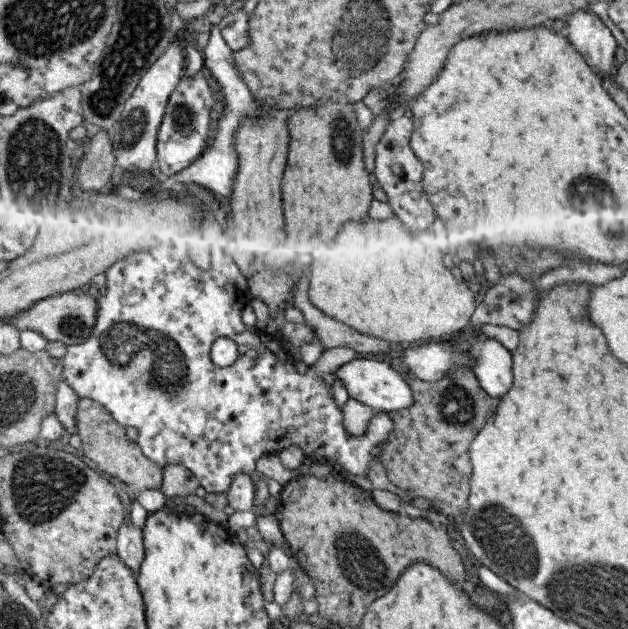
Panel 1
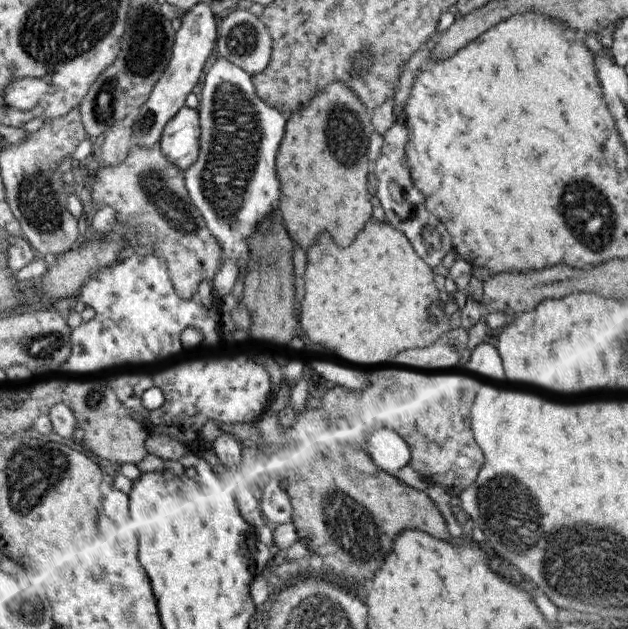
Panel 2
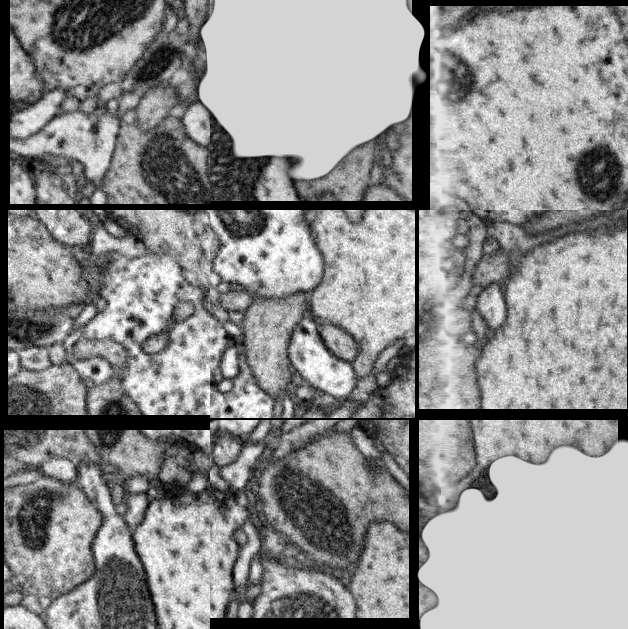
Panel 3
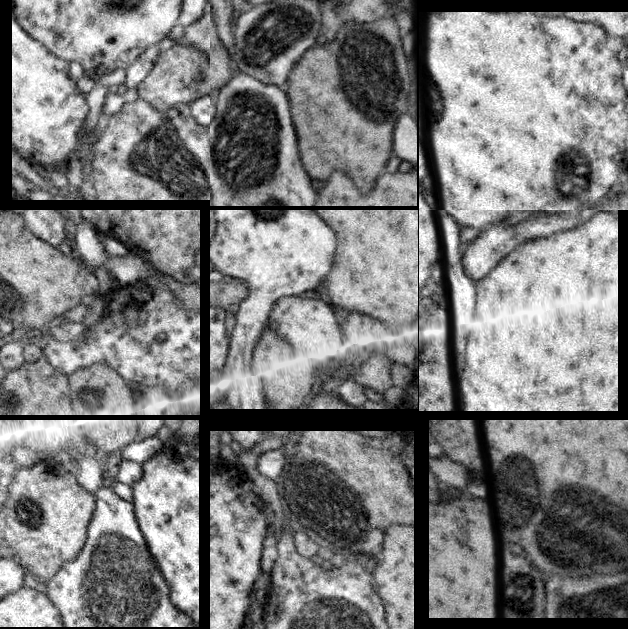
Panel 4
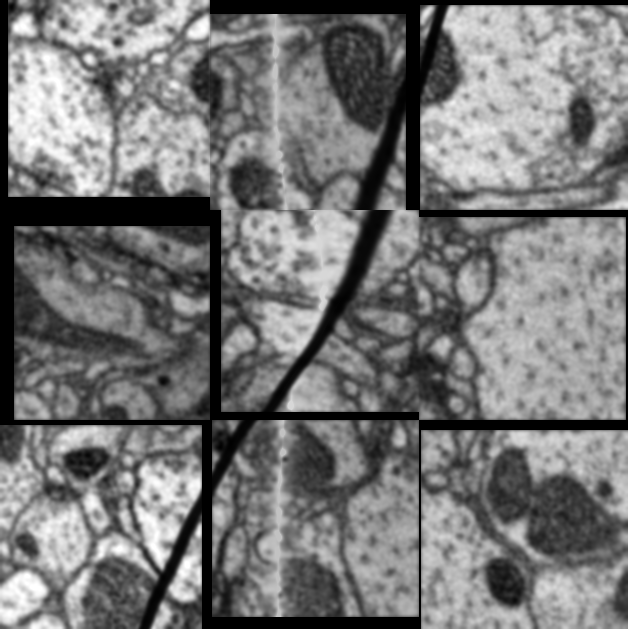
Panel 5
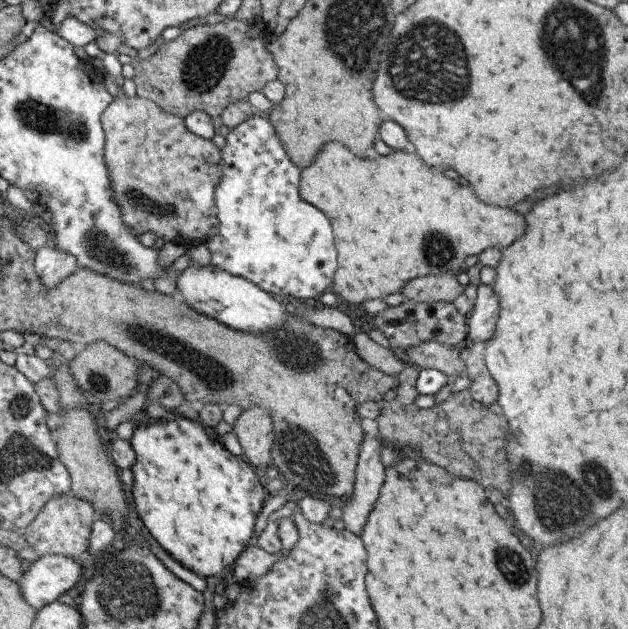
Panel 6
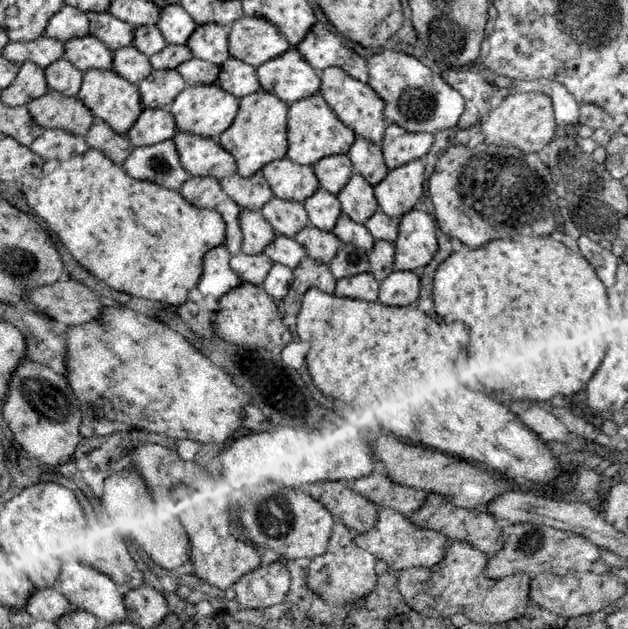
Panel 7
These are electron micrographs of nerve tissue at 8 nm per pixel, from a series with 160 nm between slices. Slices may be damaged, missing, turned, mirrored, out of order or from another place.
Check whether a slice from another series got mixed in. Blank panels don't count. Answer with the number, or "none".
7

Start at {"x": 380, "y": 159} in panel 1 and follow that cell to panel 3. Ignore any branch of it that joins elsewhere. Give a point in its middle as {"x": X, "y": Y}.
{"x": 406, "y": 176}

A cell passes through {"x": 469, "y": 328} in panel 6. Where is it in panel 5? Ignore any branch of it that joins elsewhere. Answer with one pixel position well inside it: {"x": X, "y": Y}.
{"x": 472, "y": 282}

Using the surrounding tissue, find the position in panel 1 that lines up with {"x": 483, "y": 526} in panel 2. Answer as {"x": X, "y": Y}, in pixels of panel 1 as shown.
{"x": 482, "y": 543}

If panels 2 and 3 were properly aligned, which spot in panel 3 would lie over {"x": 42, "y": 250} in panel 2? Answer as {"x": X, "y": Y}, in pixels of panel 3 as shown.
{"x": 56, "y": 236}

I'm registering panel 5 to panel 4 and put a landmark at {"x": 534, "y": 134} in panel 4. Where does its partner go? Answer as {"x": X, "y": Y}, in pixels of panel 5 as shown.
{"x": 539, "y": 112}

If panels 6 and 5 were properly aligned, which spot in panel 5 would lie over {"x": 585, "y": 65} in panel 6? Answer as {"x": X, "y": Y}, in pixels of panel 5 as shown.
{"x": 575, "y": 58}

